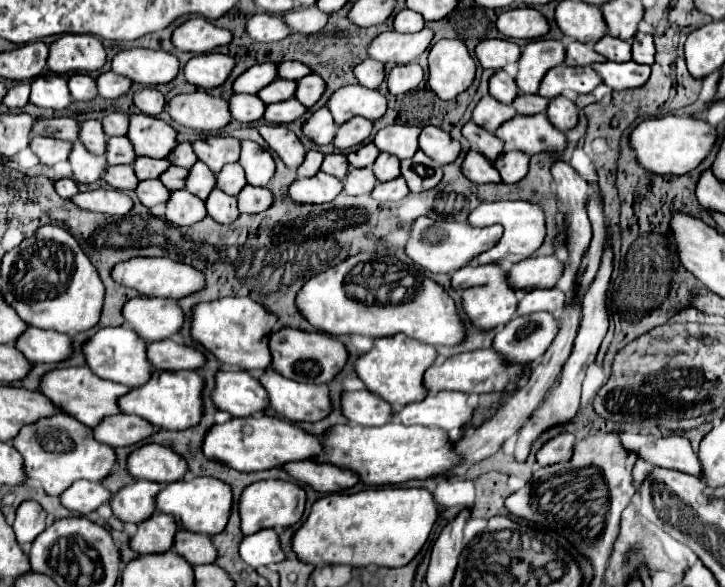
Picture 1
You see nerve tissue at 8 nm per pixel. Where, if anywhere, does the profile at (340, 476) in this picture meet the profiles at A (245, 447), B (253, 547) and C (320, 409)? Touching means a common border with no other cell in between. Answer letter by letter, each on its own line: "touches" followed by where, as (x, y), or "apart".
A: touches (295, 460)
B: apart
C: apart

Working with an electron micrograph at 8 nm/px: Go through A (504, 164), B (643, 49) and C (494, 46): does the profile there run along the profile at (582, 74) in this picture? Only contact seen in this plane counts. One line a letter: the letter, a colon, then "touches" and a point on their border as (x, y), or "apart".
A: apart
B: apart
C: apart

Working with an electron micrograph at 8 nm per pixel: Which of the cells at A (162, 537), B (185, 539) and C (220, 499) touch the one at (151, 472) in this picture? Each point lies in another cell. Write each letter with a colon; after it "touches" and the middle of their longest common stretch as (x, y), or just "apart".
A: apart
B: apart
C: touches (175, 480)

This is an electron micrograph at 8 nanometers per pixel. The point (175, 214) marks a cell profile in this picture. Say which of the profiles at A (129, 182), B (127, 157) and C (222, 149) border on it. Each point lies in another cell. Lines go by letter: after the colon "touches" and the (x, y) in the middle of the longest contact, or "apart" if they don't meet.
A: apart
B: apart
C: apart

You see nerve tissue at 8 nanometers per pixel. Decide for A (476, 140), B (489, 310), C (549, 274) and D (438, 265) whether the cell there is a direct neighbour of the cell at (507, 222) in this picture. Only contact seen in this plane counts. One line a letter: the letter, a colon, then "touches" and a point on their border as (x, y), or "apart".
A: apart
B: touches (491, 263)
C: touches (521, 260)
D: touches (487, 226)

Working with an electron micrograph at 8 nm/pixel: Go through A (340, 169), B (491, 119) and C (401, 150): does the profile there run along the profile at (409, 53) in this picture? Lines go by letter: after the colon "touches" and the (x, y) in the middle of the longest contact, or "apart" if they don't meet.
A: apart
B: apart
C: apart

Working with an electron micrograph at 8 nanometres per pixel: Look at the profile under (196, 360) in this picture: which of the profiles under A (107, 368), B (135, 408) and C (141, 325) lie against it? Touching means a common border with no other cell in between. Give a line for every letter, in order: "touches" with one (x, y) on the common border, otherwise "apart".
A: touches (147, 358)
B: touches (174, 370)
C: touches (160, 339)

